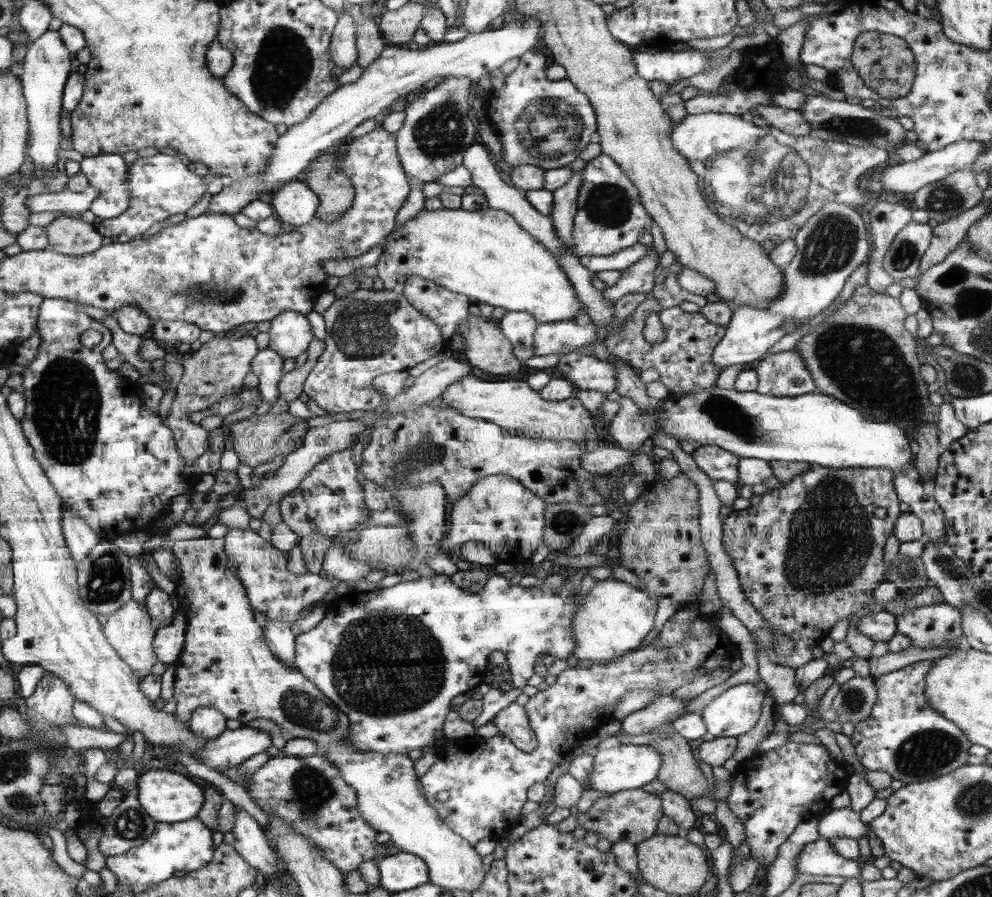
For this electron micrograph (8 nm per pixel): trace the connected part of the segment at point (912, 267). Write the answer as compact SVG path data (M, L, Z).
M910 221L894 237L889 251L884 255L884 270L896 282L914 277L919 272L920 259L928 250L933 236L933 228L928 223Z

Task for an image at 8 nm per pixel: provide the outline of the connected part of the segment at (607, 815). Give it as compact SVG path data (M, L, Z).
M637 789L609 794L607 798L596 800L588 812L578 812L576 820L578 820L578 826L585 828L586 832L598 833L598 840L606 839L612 844L629 842L636 846L658 834L658 822L663 815L662 799L654 794L644 792L642 789Z

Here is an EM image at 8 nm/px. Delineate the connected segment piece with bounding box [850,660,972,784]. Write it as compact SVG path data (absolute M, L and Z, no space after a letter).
M918 661L875 677L877 699L866 721L855 725L850 740L868 771L888 772L904 784L933 780L967 764L972 743L966 733L942 716L926 698L925 678L933 661Z

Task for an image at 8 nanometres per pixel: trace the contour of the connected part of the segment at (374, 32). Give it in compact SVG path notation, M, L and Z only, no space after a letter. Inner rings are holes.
M348 4L348 10L357 26L357 64L364 69L380 56L388 43L383 39L375 19L370 15L365 17L362 14L361 5Z

